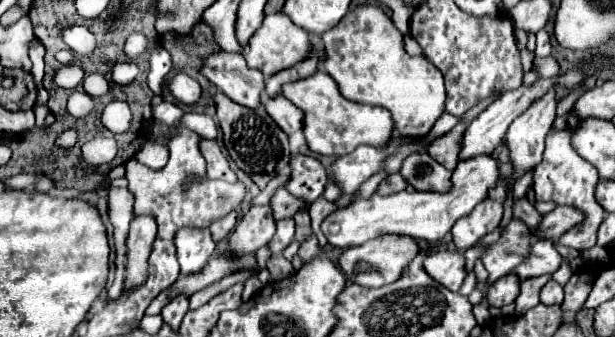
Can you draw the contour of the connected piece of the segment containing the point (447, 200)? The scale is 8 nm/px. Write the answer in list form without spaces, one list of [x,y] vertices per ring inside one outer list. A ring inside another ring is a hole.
[[[474,156],[468,160],[460,160],[452,172],[452,186],[446,194],[438,192],[398,192],[386,198],[374,194],[370,200],[358,198],[354,204],[336,210],[326,216],[322,222],[322,232],[334,248],[346,250],[350,246],[358,246],[370,238],[386,236],[386,234],[402,234],[416,240],[438,242],[442,240],[456,220],[470,214],[478,202],[482,202],[488,194],[488,188],[496,182],[498,170],[496,162],[490,156]]]

